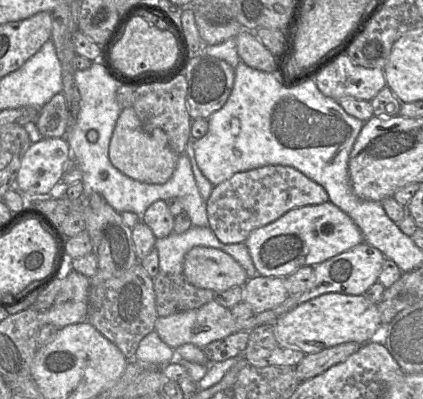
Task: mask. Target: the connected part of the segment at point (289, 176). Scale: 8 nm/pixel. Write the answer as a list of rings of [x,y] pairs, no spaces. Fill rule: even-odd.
[[[267,165],[234,174],[229,180],[213,187],[207,200],[209,227],[220,242],[237,244],[246,241],[252,231],[274,222],[287,212],[304,206],[329,202],[326,190],[297,169],[290,166]]]

